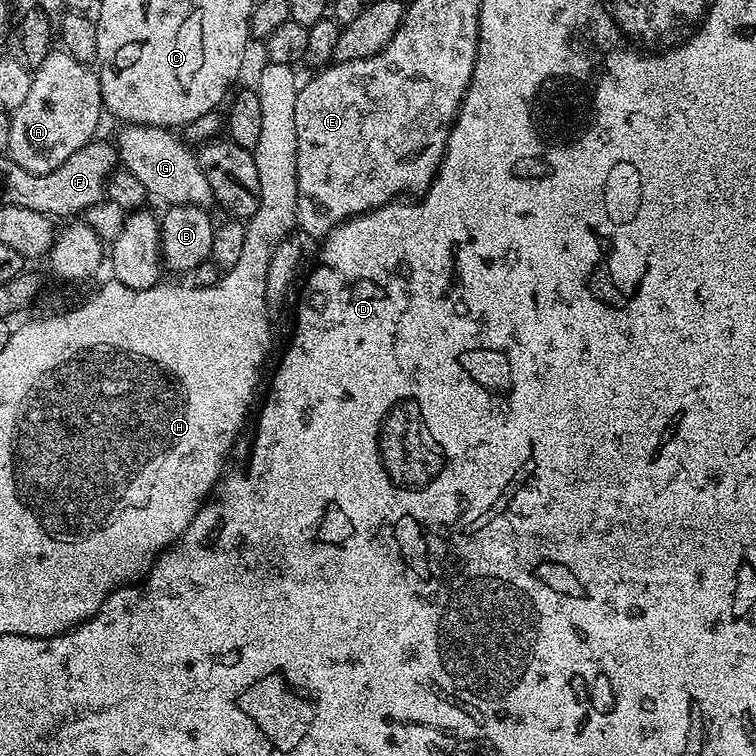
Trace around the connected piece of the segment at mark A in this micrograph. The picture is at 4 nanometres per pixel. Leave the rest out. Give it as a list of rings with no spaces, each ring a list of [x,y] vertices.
[[[63,50],[49,52],[44,61],[32,72],[30,92],[26,102],[10,112],[10,142],[7,156],[22,170],[30,174],[50,174],[50,170],[58,170],[74,150],[82,150],[97,135],[96,127],[100,124],[100,112],[104,108],[104,99],[100,97],[100,78],[95,67],[78,62]]]

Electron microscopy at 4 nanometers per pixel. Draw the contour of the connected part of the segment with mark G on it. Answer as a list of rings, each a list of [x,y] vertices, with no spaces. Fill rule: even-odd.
[[[124,124],[121,129],[114,137],[119,163],[123,171],[134,174],[146,186],[153,201],[161,200],[164,206],[192,204],[205,209],[213,203],[210,182],[206,182],[206,174],[196,161],[196,152],[175,131],[135,124]]]

